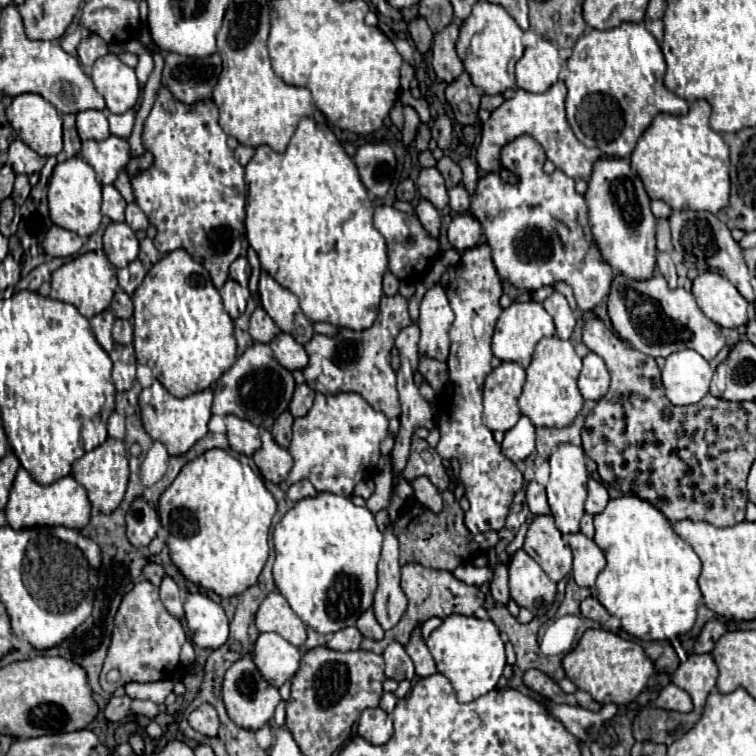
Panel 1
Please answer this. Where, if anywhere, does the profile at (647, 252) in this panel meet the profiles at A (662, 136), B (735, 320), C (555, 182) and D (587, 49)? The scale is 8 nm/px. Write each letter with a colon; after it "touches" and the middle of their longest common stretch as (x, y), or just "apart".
A: touches (639, 179)
B: apart
C: touches (593, 236)
D: touches (617, 156)

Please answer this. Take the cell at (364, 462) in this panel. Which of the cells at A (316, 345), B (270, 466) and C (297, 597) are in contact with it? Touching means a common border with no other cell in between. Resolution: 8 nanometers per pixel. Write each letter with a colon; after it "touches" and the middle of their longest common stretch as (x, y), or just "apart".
A: touches (367, 402)
B: touches (292, 463)
C: touches (335, 493)

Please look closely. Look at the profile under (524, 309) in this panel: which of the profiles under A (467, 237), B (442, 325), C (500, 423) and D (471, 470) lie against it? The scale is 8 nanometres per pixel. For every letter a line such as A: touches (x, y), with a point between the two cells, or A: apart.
A: apart
B: apart
C: touches (515, 363)
D: touches (493, 333)

